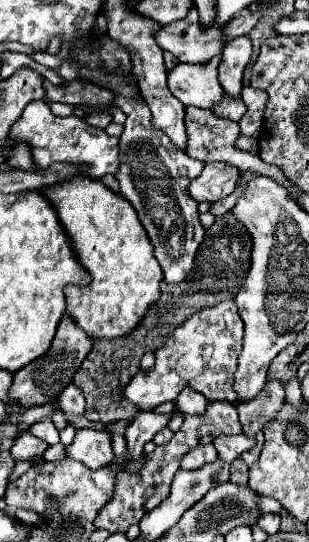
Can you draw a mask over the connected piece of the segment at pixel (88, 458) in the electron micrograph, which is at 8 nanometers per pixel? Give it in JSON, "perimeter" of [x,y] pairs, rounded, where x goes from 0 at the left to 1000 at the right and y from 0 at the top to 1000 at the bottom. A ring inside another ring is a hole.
{"perimeter":[[[259,790],[246,793],[239,815],[214,830],[220,845],[259,849],[298,867],[317,867],[362,852],[362,801],[350,793]]]}

